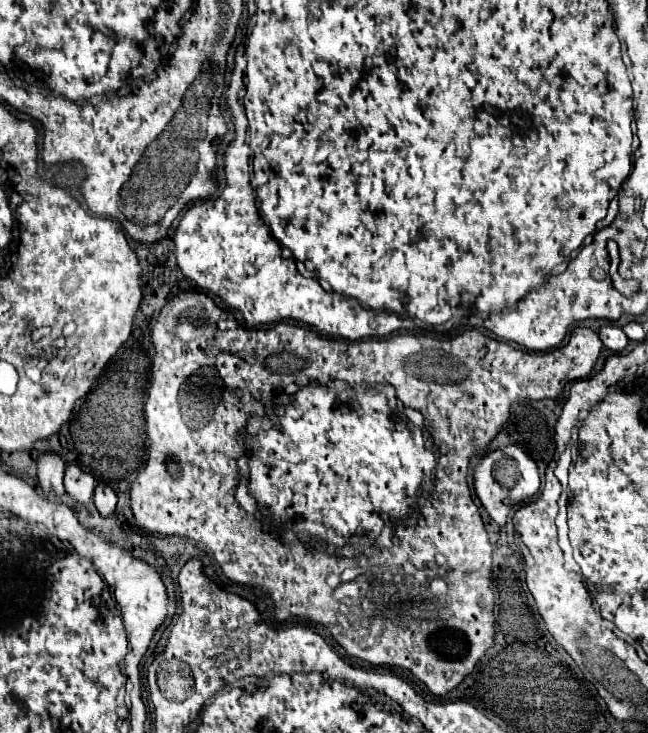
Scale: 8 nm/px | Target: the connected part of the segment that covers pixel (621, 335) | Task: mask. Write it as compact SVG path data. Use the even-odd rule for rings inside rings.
M613 324L601 326L601 328L599 328L599 338L601 338L601 342L603 342L609 350L613 350L613 352L625 350L625 346L627 346L627 342L629 342L629 338L625 336L625 332L623 332L621 328L613 326Z

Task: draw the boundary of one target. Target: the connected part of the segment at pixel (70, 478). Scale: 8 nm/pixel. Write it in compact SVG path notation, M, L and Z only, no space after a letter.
M69 462L65 466L65 490L77 504L87 504L93 500L95 484L97 484L95 476L81 470L77 464Z

